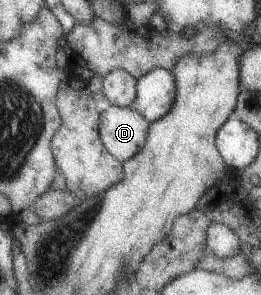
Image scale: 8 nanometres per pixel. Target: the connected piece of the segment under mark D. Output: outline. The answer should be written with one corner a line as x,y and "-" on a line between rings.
108,104
100,108
99,139
117,161
124,162
139,153
145,145
147,127
147,119
135,109

